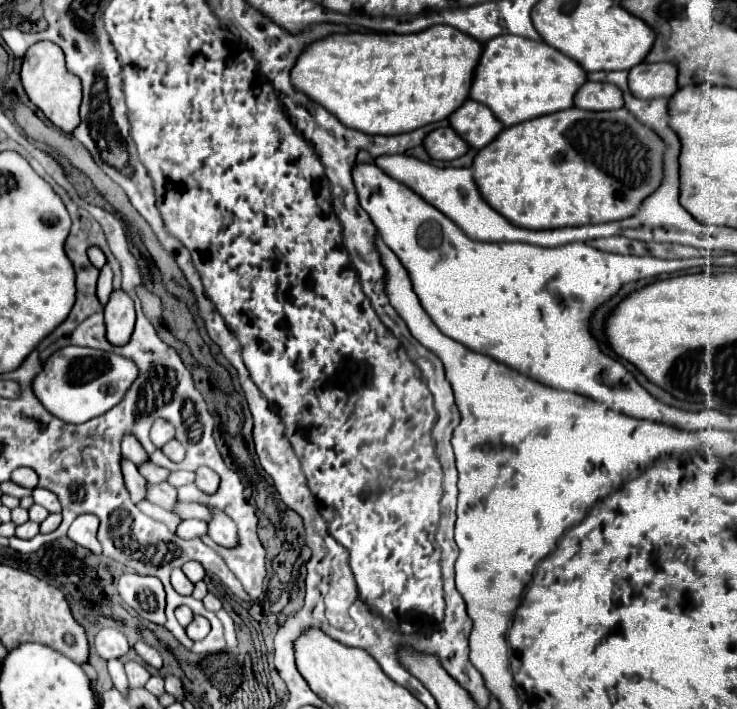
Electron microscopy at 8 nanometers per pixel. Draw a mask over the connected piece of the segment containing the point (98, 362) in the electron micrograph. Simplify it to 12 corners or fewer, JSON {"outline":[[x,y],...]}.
{"outline":[[68,345],[32,379],[44,409],[86,423],[128,391],[136,365]]}

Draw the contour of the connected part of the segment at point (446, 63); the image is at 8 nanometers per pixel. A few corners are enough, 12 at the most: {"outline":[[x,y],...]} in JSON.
{"outline":[[332,33],[292,85],[368,135],[442,121],[482,43]]}

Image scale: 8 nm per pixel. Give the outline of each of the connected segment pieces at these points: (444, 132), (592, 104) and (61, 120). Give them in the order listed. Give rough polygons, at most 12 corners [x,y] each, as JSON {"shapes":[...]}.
{"shapes":[[[438,127],[424,139],[432,159],[452,161],[468,145],[452,127]],[[586,81],[574,107],[610,111],[622,107],[622,93],[610,83]],[[38,41],[20,77],[30,101],[54,127],[80,123],[80,81],[64,53]]]}

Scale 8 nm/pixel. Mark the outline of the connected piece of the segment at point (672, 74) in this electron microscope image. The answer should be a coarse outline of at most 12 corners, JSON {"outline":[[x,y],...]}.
{"outline":[[640,63],[628,87],[640,99],[670,97],[678,89],[672,63]]}

